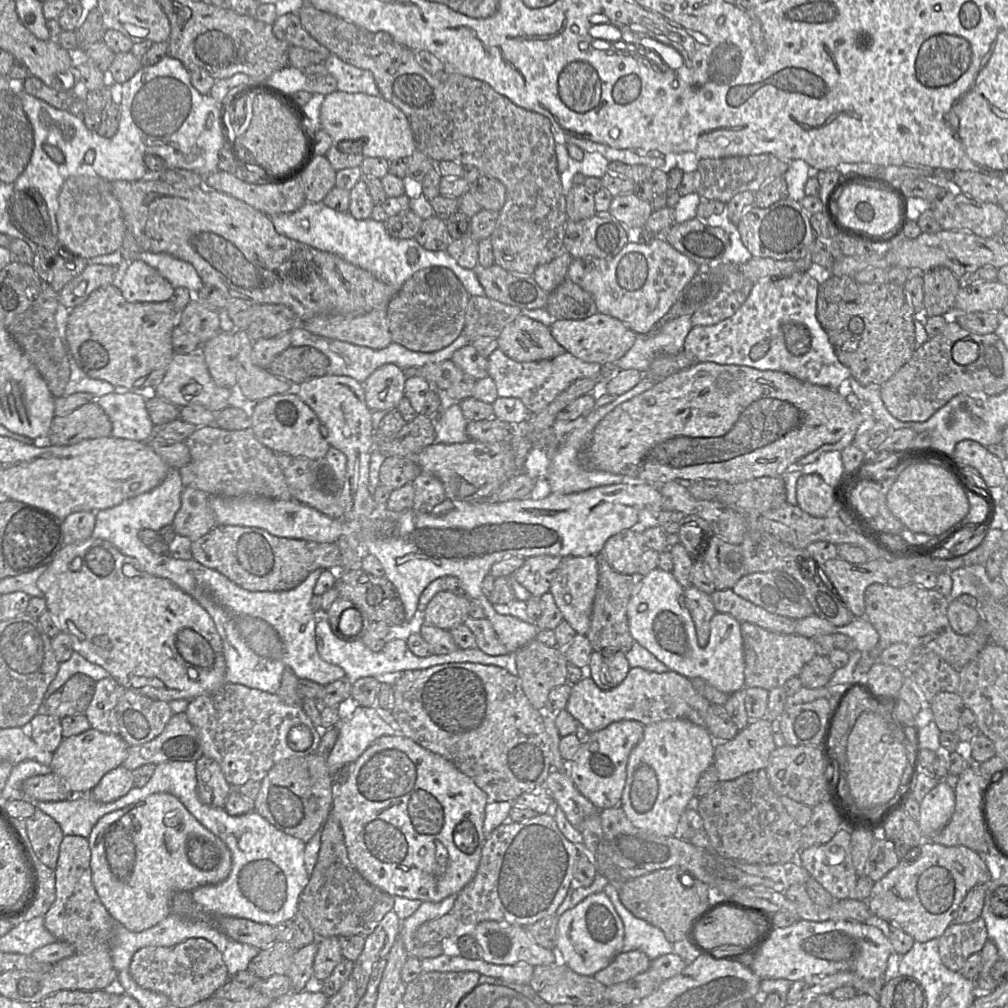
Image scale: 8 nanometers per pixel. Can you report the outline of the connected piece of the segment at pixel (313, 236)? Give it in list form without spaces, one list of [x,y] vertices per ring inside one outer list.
[[[306,201],[299,209],[297,209],[294,212],[290,212],[290,213],[283,213],[283,214],[278,214],[278,215],[274,215],[271,216],[271,221],[276,229],[276,231],[283,235],[286,236],[288,238],[297,240],[299,242],[305,243],[313,248],[316,248],[318,250],[322,250],[322,251],[326,251],[326,252],[330,252],[333,254],[336,254],[338,256],[340,256],[341,258],[343,258],[344,260],[346,260],[347,262],[354,264],[360,268],[363,268],[367,271],[369,271],[370,273],[372,273],[377,279],[381,280],[382,282],[388,284],[389,286],[391,286],[395,291],[399,291],[402,287],[402,285],[415,273],[418,271],[418,259],[416,261],[416,263],[413,265],[413,263],[410,263],[410,261],[407,258],[407,253],[409,252],[409,248],[413,247],[417,250],[418,252],[418,256],[419,256],[419,251],[418,249],[421,249],[418,245],[414,245],[412,244],[412,242],[410,241],[410,239],[406,239],[405,241],[394,241],[393,239],[398,239],[398,238],[393,238],[391,236],[389,236],[389,234],[386,231],[384,222],[382,221],[376,221],[372,218],[368,218],[368,219],[356,219],[349,211],[337,211],[334,210],[330,207],[328,207],[327,205],[325,205],[322,201],[321,202],[310,202],[310,201]]]

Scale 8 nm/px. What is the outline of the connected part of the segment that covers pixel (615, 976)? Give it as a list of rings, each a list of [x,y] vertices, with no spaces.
[[[639,950],[621,952],[607,967],[598,971],[593,977],[601,984],[611,986],[648,971],[650,963],[648,956]]]

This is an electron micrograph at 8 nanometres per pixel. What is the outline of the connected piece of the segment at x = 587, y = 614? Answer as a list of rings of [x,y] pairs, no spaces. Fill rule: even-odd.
[[[564,556],[561,558],[549,592],[552,594],[563,619],[580,635],[586,635],[590,628],[597,584],[598,558],[596,556]]]

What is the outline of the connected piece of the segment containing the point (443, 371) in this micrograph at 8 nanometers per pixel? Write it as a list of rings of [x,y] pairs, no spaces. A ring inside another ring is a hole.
[[[451,360],[430,363],[417,368],[417,376],[424,378],[432,388],[445,390],[458,401],[473,397],[477,379],[458,368]]]

